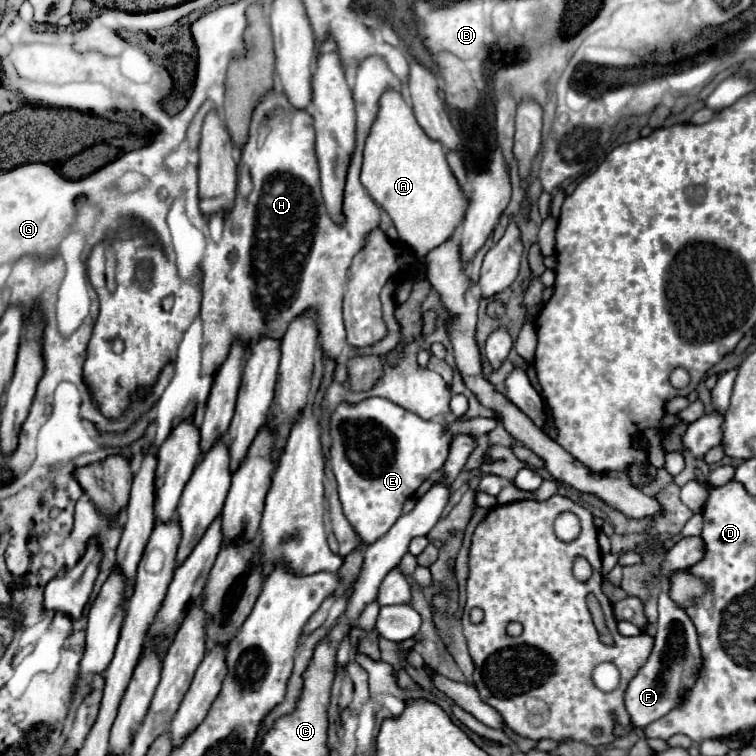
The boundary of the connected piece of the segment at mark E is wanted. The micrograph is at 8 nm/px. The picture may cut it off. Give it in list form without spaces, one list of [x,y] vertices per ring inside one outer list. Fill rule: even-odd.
[[[368,397],[360,403],[348,403],[342,401],[332,417],[330,417],[330,465],[334,471],[334,477],[338,481],[338,493],[344,507],[346,519],[352,523],[356,533],[364,543],[378,541],[402,514],[402,505],[415,494],[422,481],[432,473],[438,471],[446,457],[450,443],[456,435],[470,433],[470,435],[484,435],[496,427],[496,419],[458,419],[452,423],[436,423],[436,421],[424,421],[416,417],[414,413],[408,413],[406,409],[400,409],[396,403],[380,397]]]

